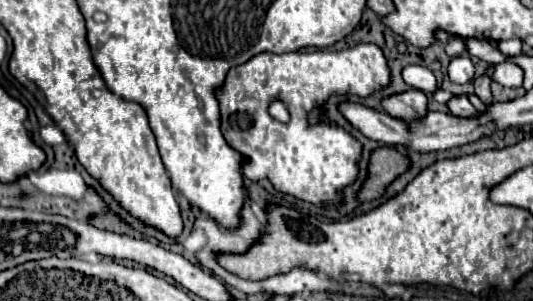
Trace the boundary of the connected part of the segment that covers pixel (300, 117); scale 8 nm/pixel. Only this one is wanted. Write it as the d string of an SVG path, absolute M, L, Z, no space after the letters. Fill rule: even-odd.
M357 45L353 49L343 49L339 51L295 51L295 53L259 53L251 57L247 63L237 65L229 69L223 85L215 91L215 97L219 101L219 119L221 119L221 133L225 141L245 157L243 163L243 175L259 181L263 177L271 179L275 189L285 191L289 195L295 195L299 199L311 201L311 203L325 203L325 205L335 205L339 203L337 189L351 183L357 177L357 159L361 155L361 143L353 139L347 131L329 125L329 123L319 123L319 125L309 125L307 117L313 107L321 105L331 93L343 95L343 93L353 93L359 97L367 97L371 91L379 89L389 81L389 69L387 61L377 45ZM271 99L281 99L289 111L291 111L291 121L289 123L279 123L267 113L267 105Z

